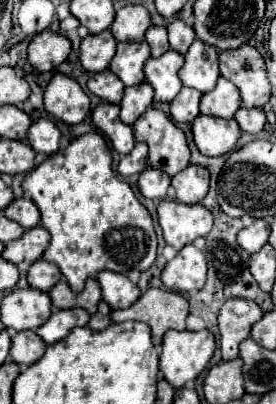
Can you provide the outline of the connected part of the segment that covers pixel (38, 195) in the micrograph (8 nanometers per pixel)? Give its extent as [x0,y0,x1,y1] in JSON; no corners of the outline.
[23,132,157,292]

